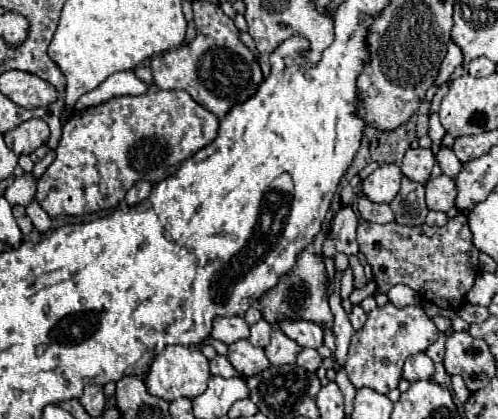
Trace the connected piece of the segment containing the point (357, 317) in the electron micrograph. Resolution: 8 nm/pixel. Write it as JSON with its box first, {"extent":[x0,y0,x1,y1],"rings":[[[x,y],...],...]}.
{"extent":[349,306,367,330],"rings":[[[353,306],[353,312],[349,314],[349,320],[353,324],[353,330],[361,330],[363,328],[363,322],[367,320],[367,314],[363,312],[361,306]]]}

